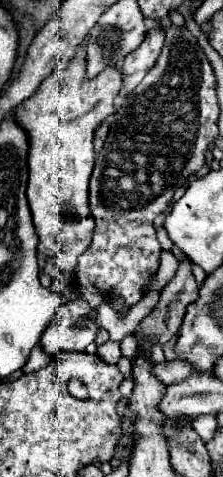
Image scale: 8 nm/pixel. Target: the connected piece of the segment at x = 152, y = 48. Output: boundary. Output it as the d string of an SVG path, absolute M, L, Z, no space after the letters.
M153 26L151 32L147 32L143 44L123 60L121 74L127 76L137 70L149 72L155 66L155 62L161 54L161 48L163 48L163 32L159 32L159 26Z

